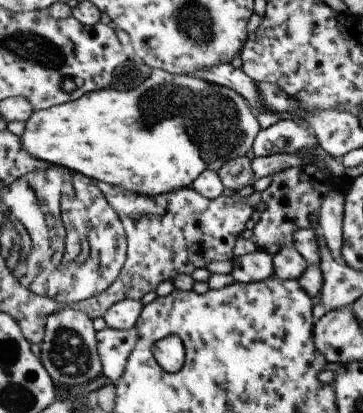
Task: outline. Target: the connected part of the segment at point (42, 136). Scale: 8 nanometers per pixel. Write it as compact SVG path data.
M151 68L150 75L137 88L125 91L112 89L110 86L98 91L91 91L78 97L77 100L66 102L65 104L55 105L39 112L33 111L33 114L26 120L25 131L21 134L21 146L25 151L29 152L33 158L43 160L51 166L63 166L69 171L73 171L95 183L107 184L125 188L135 192L137 196L159 196L167 194L167 192L177 192L179 188L187 188L192 186L197 176L205 170L213 170L217 172L225 162L235 160L239 156L246 156L251 150L253 140L257 136L257 132L261 130L257 117L251 112L245 97L237 94L235 90L219 86L219 84L211 84L207 82L203 76L177 75L169 74L161 69Z

